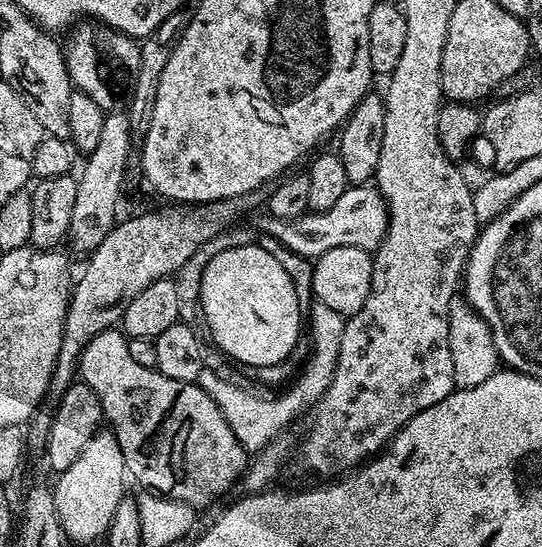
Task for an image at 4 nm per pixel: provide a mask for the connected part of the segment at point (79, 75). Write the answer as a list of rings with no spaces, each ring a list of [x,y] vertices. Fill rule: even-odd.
[[[83,20],[78,24],[70,27],[69,33],[66,35],[67,42],[65,41],[65,57],[67,59],[67,71],[71,77],[71,85],[76,91],[85,96],[93,96],[93,100],[97,100],[97,104],[101,104],[101,108],[104,112],[119,112],[124,109],[130,103],[131,94],[135,91],[135,85],[137,84],[137,68],[141,64],[141,52],[139,51],[139,42],[136,39],[130,38],[127,34],[122,34],[119,30],[115,30],[111,26],[104,26],[102,22],[98,20]]]

